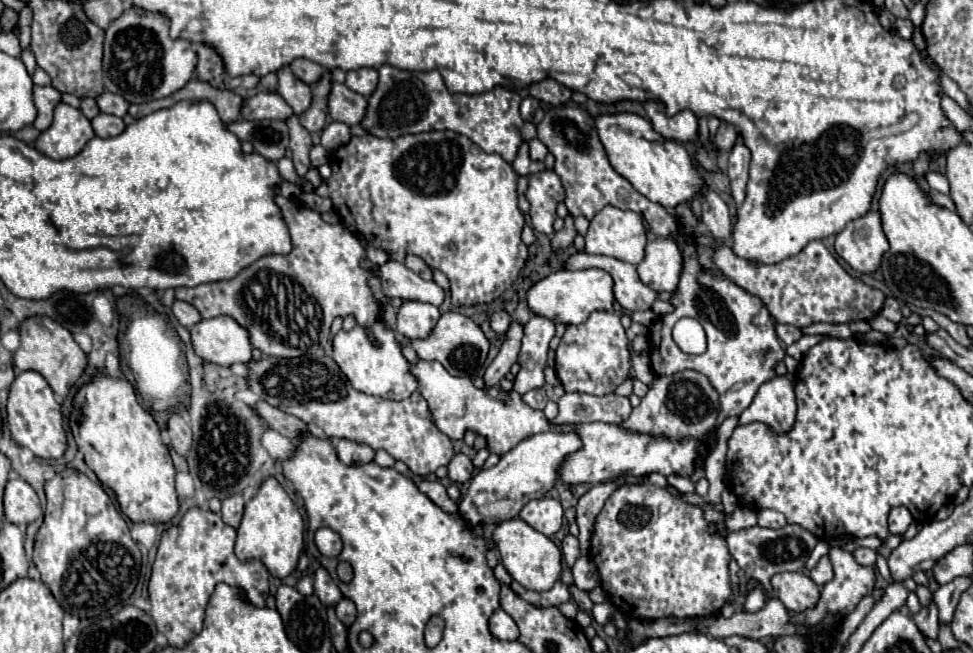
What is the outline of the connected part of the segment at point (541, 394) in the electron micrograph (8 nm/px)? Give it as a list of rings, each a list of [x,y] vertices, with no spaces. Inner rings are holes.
[[[540,387],[540,389],[532,389],[532,391],[524,393],[524,395],[522,395],[522,401],[524,401],[526,405],[530,405],[532,409],[544,409],[548,397],[546,397],[546,391]]]

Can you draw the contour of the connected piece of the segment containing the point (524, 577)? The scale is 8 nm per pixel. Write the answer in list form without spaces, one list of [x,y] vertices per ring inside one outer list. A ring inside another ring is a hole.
[[[520,517],[510,521],[502,521],[494,531],[494,545],[500,551],[500,559],[514,581],[524,585],[530,591],[548,591],[552,589],[554,581],[560,579],[562,573],[562,551],[540,531],[532,529]]]

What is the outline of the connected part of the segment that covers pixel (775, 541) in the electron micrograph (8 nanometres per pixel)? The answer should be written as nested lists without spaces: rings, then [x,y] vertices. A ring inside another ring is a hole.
[[[754,525],[742,531],[726,533],[726,543],[747,579],[754,578],[766,583],[778,571],[802,571],[810,551],[816,545],[816,537],[798,525],[786,525],[782,529],[764,529]]]

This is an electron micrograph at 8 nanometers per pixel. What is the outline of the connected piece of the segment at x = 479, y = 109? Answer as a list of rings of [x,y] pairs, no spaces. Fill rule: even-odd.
[[[382,65],[380,81],[376,91],[368,97],[368,107],[362,119],[366,133],[380,139],[396,139],[408,133],[422,131],[442,131],[452,129],[460,135],[470,137],[486,153],[498,153],[502,159],[512,163],[520,147],[520,129],[524,125],[520,117],[520,95],[512,89],[498,87],[480,95],[452,95],[442,84],[438,71],[402,71],[390,65]]]

